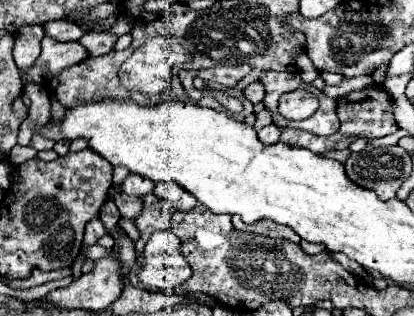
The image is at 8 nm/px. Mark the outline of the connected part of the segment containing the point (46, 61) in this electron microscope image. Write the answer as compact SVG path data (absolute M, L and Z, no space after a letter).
M44 36L42 54L34 62L34 66L20 72L20 76L22 76L24 84L32 82L32 84L44 86L44 82L50 82L60 70L64 70L72 64L78 64L86 58L88 58L88 52L84 50L84 46L80 42L56 42L48 36Z

